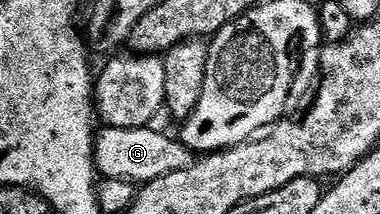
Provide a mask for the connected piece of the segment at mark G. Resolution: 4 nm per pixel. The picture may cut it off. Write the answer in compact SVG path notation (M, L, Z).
M104 127L96 135L94 158L97 172L108 179L125 179L143 185L168 173L185 171L196 161L195 152L177 138L166 133L154 133L152 128L118 129Z

